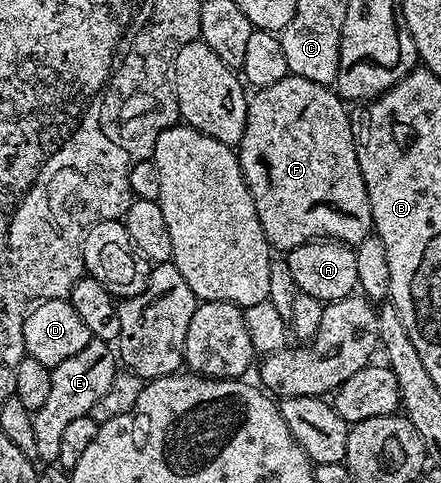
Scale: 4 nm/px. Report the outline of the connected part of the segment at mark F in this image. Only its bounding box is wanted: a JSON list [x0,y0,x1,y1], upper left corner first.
[239,75,374,251]

